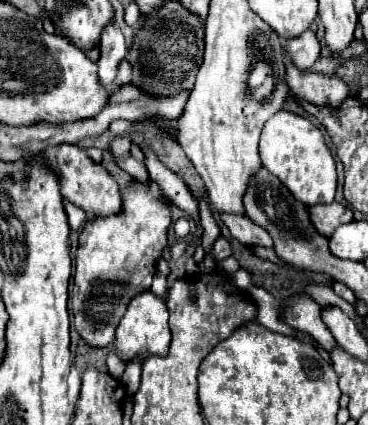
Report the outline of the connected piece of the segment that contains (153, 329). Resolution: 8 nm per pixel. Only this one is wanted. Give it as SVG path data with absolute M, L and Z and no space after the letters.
M142 292L134 296L116 328L116 354L122 362L130 362L134 358L148 358L148 356L166 356L170 348L170 326L168 326L168 310L162 298L154 296L152 292Z

